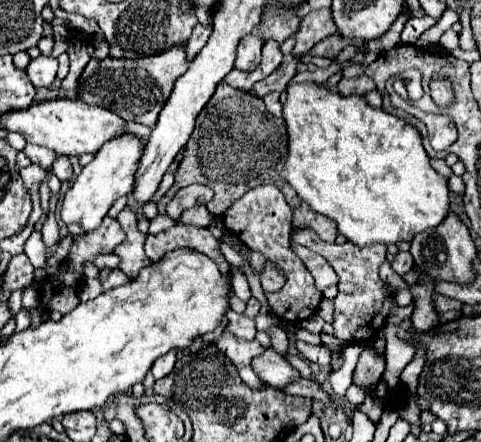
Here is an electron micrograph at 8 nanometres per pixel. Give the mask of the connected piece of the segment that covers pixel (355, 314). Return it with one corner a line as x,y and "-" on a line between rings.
294,228
292,244
300,244
310,248
312,252
318,252
328,260
328,264
336,270
340,282
338,282
338,296
334,298
334,336
342,340
370,340
376,334
382,332
384,320
394,306
394,294
386,290
384,282
378,276
380,264
384,262
384,244
372,244
368,248
358,248
350,242
344,244
328,244
324,242
314,230
310,228

